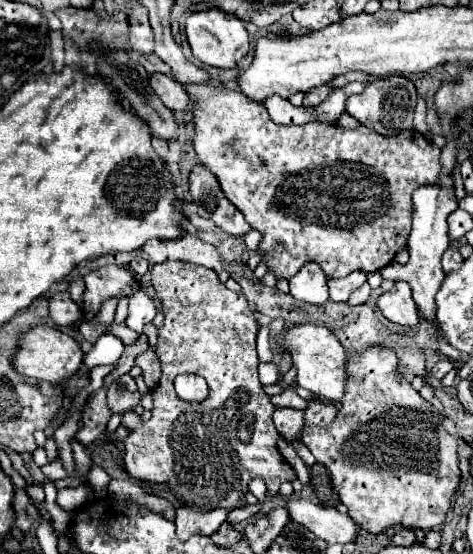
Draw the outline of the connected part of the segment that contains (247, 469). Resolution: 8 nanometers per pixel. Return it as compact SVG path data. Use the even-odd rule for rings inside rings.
M181 260L155 264L151 270L151 282L163 302L165 314L165 322L159 328L159 340L155 346L155 354L161 362L161 376L159 384L151 390L155 402L153 416L147 422L141 422L141 418L137 416L127 422L127 414L123 416L123 424L131 426L131 434L125 438L123 454L127 474L137 482L163 482L169 488L177 490L189 506L197 506L201 510L235 508L235 504L247 492L249 480L257 476L265 480L269 496L275 496L283 482L293 482L295 470L289 464L283 464L283 456L277 448L279 432L275 430L271 420L275 406L263 392L263 384L257 376L259 360L255 352L255 338L259 324L255 318L255 306L249 304L241 292L227 290L215 270ZM181 372L193 372L207 380L207 400L185 402L175 394L173 380Z

